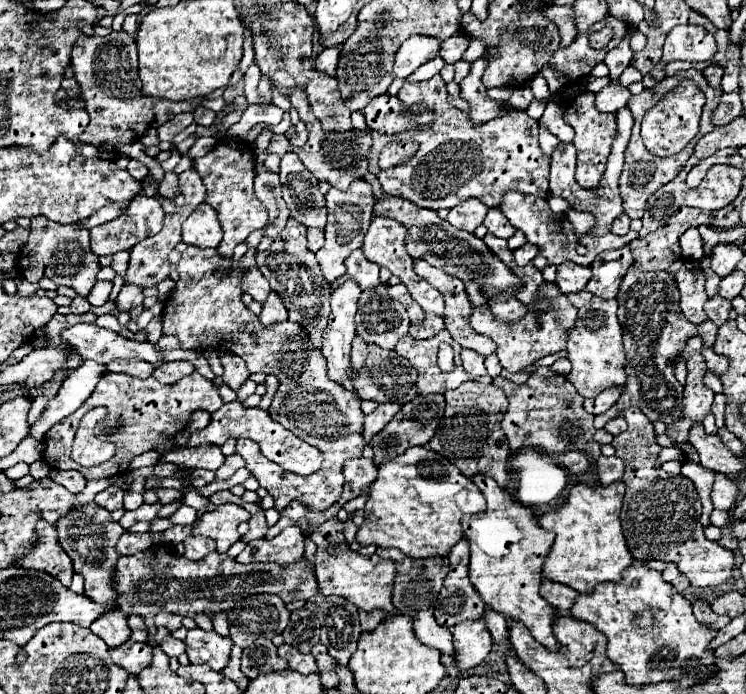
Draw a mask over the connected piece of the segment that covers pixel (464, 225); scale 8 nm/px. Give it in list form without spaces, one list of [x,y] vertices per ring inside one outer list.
[[[466,199],[464,203],[458,203],[456,207],[450,209],[446,221],[456,229],[464,229],[472,233],[478,225],[482,225],[486,213],[488,207],[484,207],[484,203],[480,203],[478,199]]]

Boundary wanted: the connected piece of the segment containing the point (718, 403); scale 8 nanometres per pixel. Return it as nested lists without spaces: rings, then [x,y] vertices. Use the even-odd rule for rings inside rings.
[[[716,393],[714,395],[714,403],[712,403],[712,413],[716,417],[716,427],[724,425],[724,405],[726,405],[724,393]]]

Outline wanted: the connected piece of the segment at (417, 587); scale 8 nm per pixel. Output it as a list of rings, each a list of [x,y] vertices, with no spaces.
[[[378,549],[376,551],[380,557],[392,559],[398,563],[396,567],[396,581],[394,581],[394,591],[392,591],[392,603],[398,609],[398,613],[410,615],[414,621],[414,633],[416,637],[428,645],[438,649],[440,653],[448,653],[450,657],[454,657],[454,647],[452,647],[452,633],[446,627],[440,627],[434,619],[434,601],[442,589],[442,581],[446,579],[448,571],[450,571],[450,563],[448,557],[430,557],[430,559],[410,559],[404,557],[400,551],[396,549]]]

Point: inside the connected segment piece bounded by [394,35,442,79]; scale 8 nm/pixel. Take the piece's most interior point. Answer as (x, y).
(414, 52)

